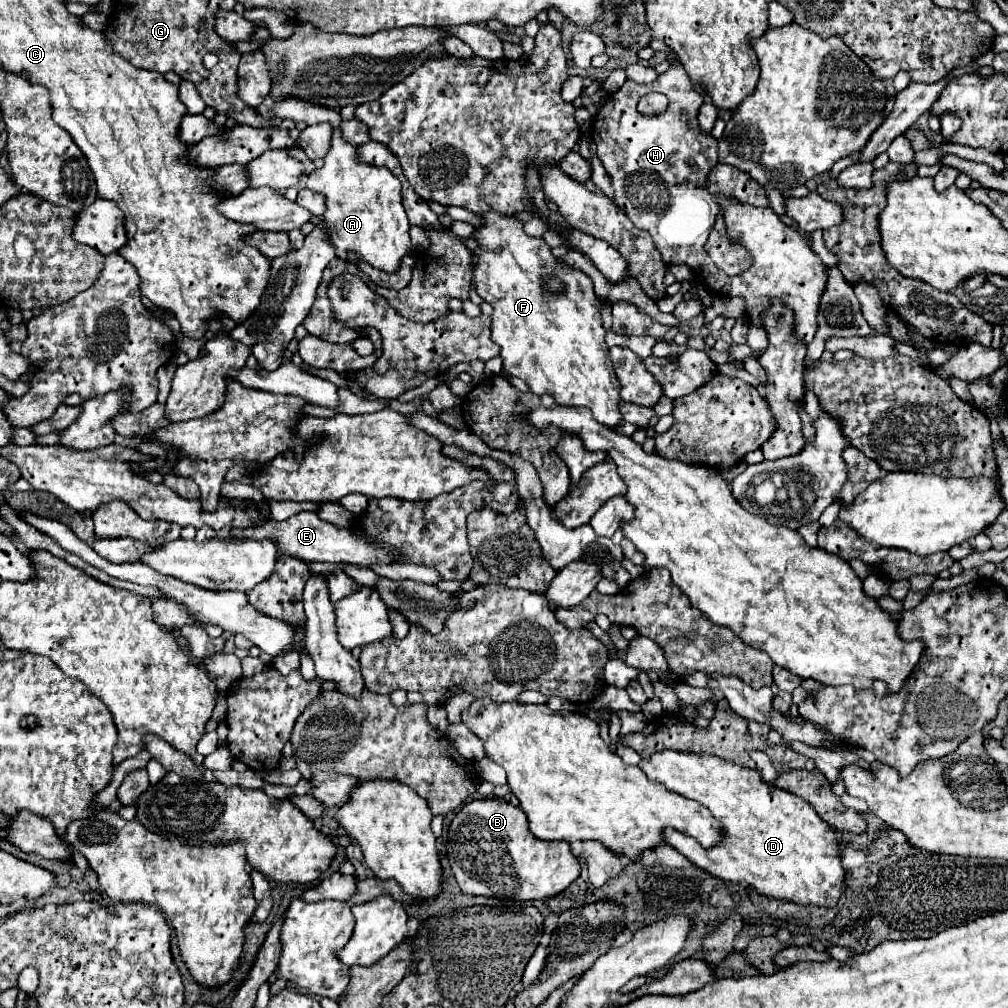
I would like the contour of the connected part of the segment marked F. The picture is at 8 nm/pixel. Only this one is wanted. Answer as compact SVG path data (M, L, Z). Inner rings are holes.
M496 212L484 214L486 224L476 230L476 242L480 250L480 262L474 270L476 292L482 300L486 300L492 308L492 340L500 346L502 368L508 376L522 378L532 394L550 394L558 406L584 406L590 408L594 418L608 426L616 428L622 424L620 414L620 384L608 354L608 346L604 342L606 330L602 328L600 318L600 300L592 290L592 280L570 266L562 266L550 252L550 246L542 238L532 238L524 234L522 224L512 216L498 216ZM542 276L556 276L564 282L564 294L550 294L542 288Z

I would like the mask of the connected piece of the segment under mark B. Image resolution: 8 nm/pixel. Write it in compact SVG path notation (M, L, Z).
M500 798L474 800L454 816L446 854L456 882L470 896L520 902L552 898L580 876L580 864L566 842L538 840L528 828L526 814Z

